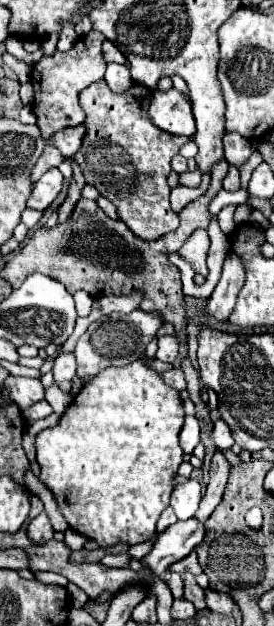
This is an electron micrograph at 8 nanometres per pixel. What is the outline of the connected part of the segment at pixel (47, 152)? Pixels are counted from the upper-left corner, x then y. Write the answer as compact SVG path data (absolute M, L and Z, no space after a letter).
M50 143L50 145L44 149L44 153L40 155L40 159L38 159L38 163L36 163L34 171L32 171L32 179L36 181L42 173L46 173L46 171L52 169L52 167L58 167L62 161L64 161L64 157L62 157L60 151Z

